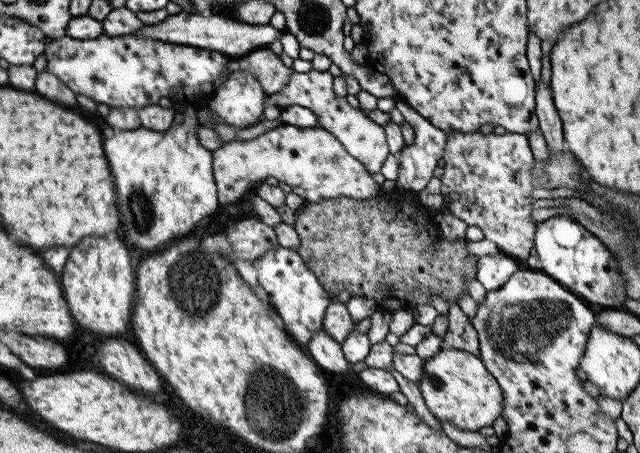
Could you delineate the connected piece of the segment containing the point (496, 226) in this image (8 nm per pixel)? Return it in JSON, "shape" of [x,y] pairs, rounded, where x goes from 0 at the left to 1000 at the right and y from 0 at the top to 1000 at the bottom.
{"shape":[[[748,287],[739,294],[702,289],[691,349],[695,355],[694,382],[689,393],[692,457],[731,497],[745,497],[748,506],[753,506],[758,528],[770,532],[783,558],[789,558],[805,574],[823,574],[827,554],[834,545],[839,492],[827,481],[833,466],[830,448],[836,442],[828,430],[839,413],[834,413],[834,382],[828,382],[836,360],[836,347],[830,338],[823,300],[798,291],[792,291],[789,298],[769,294],[756,298],[750,296]]]}

